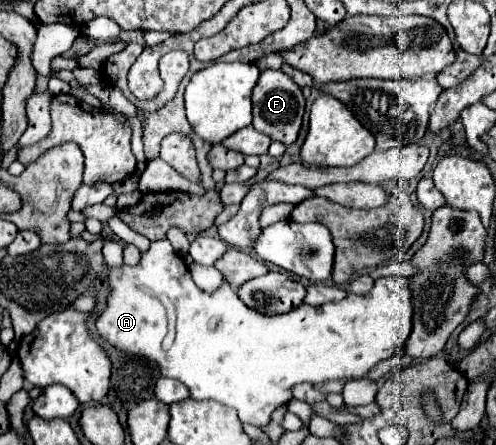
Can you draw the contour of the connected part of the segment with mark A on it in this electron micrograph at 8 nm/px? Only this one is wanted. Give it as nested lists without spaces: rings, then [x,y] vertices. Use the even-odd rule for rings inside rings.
[[[157,241],[143,253],[137,267],[123,265],[121,269],[109,269],[111,293],[107,309],[97,319],[97,331],[113,347],[155,361],[161,375],[185,383],[193,399],[213,399],[229,405],[237,409],[243,423],[265,427],[271,421],[271,413],[291,399],[293,385],[303,381],[363,379],[371,367],[391,357],[397,347],[403,347],[413,327],[413,293],[409,285],[411,277],[381,277],[367,295],[347,295],[343,301],[325,303],[323,307],[303,303],[297,311],[267,317],[245,307],[229,283],[223,283],[213,293],[199,289],[171,243]]]

